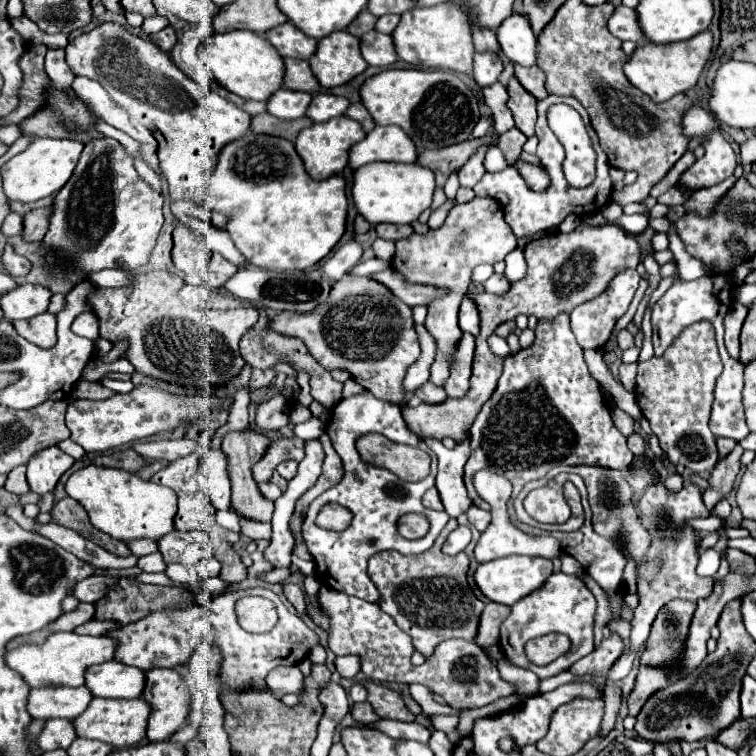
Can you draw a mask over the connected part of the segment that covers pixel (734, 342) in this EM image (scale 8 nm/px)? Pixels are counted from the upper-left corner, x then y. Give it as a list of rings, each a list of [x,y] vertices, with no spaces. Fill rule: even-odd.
[[[734,302],[732,304],[732,310],[726,314],[724,318],[724,326],[726,326],[726,350],[728,354],[734,358],[734,360],[740,360],[740,328],[742,328],[742,322],[748,314],[748,308]]]

